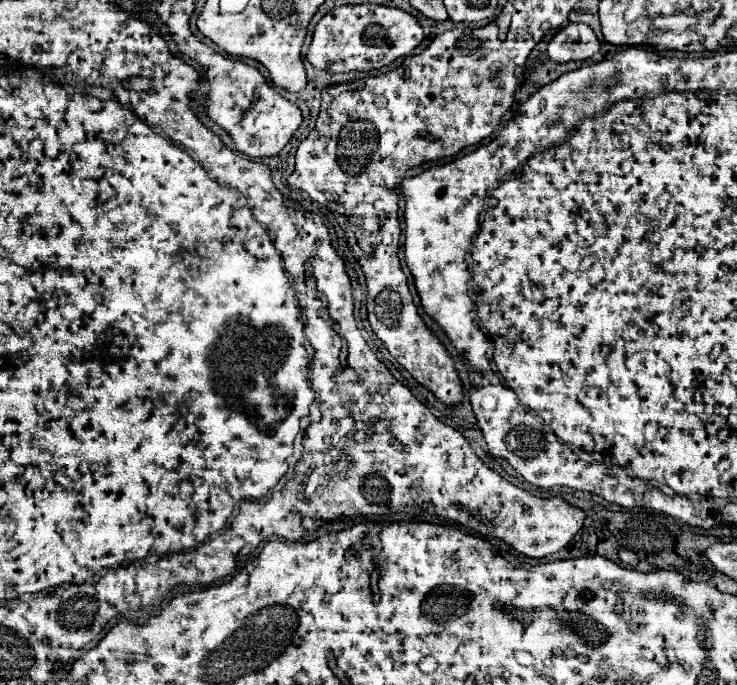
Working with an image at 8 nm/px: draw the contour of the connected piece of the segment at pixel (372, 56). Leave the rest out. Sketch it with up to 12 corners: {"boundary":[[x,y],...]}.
{"boundary":[[342,5],[306,59],[328,73],[374,71],[424,39],[412,13]]}

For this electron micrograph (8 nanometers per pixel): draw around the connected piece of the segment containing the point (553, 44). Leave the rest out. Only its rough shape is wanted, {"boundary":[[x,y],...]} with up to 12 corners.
{"boundary":[[568,23],[548,43],[556,63],[600,51],[594,31]]}

